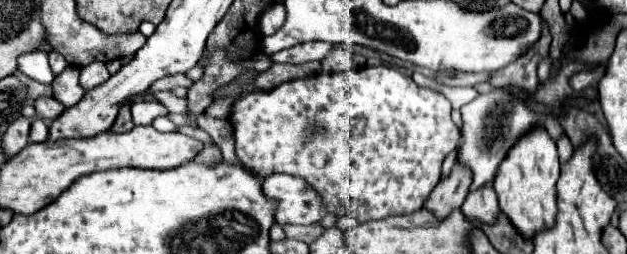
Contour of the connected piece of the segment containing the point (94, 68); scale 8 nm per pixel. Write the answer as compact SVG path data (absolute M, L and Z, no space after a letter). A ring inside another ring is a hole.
M95 61L95 63L87 65L85 69L81 69L79 85L87 91L87 89L93 89L93 87L97 87L99 83L103 83L103 81L107 81L107 79L109 79L109 71L107 71L105 63Z

